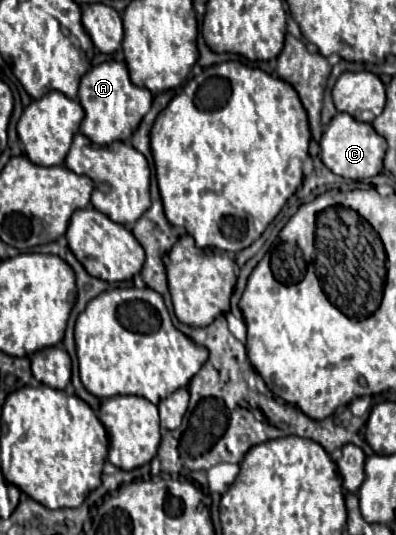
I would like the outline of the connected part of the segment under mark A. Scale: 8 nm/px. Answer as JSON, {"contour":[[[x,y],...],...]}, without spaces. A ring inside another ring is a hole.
{"contour":[[[102,62],[80,80],[78,102],[82,104],[86,116],[82,120],[80,132],[90,138],[94,144],[106,146],[114,140],[128,140],[132,132],[138,128],[140,120],[146,116],[152,104],[152,94],[128,78],[128,68],[122,62]],[[84,100],[84,102],[82,102]]]}

